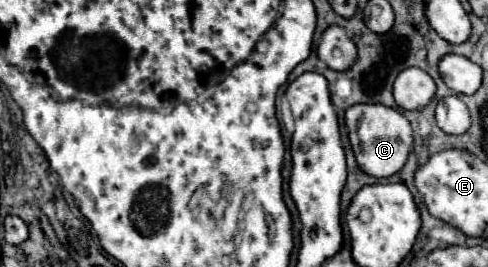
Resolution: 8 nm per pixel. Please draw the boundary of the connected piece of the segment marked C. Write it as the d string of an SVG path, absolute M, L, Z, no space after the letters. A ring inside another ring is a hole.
M353 105L345 113L345 125L349 129L349 141L357 157L359 167L371 177L391 177L399 173L413 149L413 129L401 111L385 105Z

